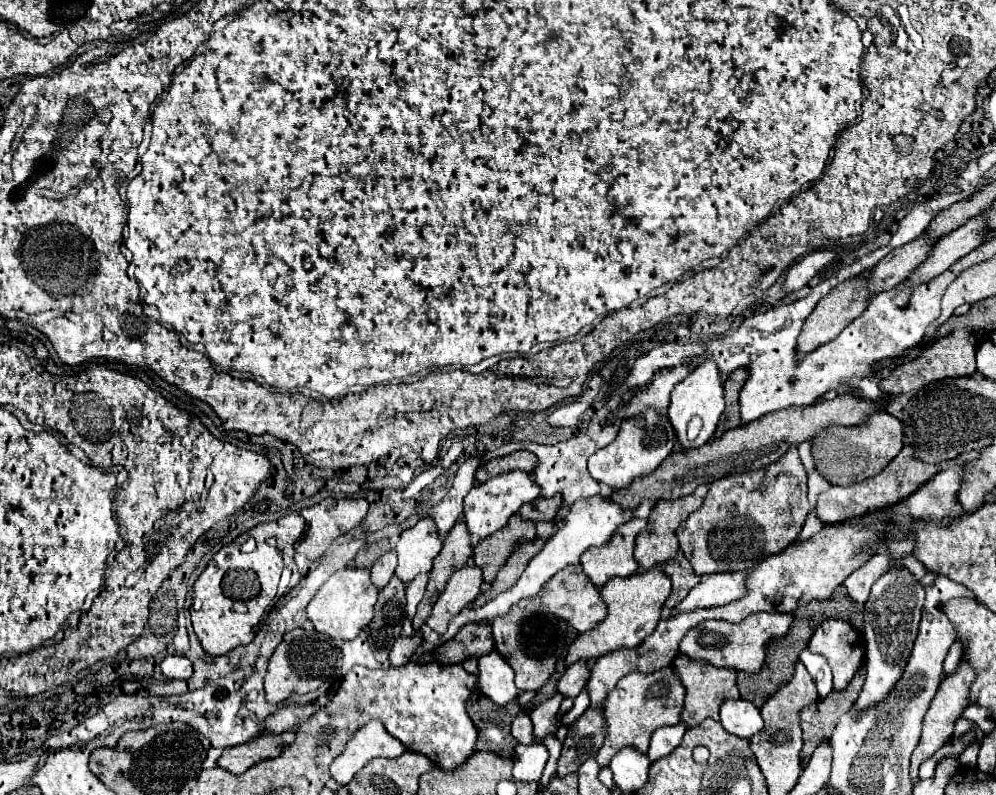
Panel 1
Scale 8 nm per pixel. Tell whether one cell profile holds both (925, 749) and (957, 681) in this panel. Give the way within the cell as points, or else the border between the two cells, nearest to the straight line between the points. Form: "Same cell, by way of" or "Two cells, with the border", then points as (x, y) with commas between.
Same cell, by way of (943, 715)

